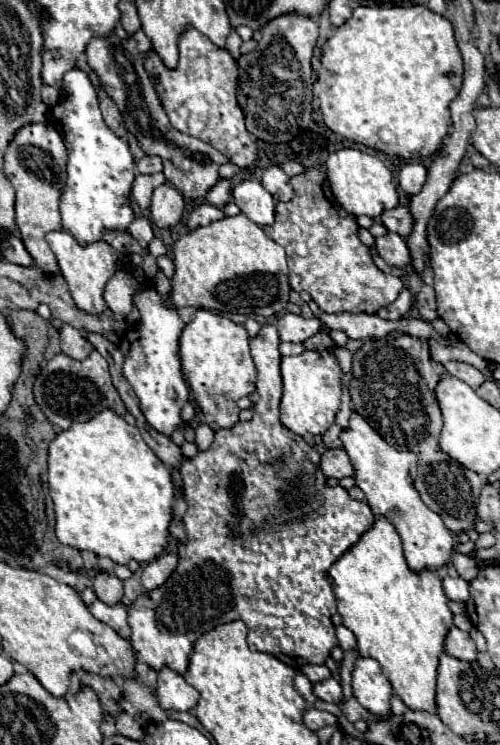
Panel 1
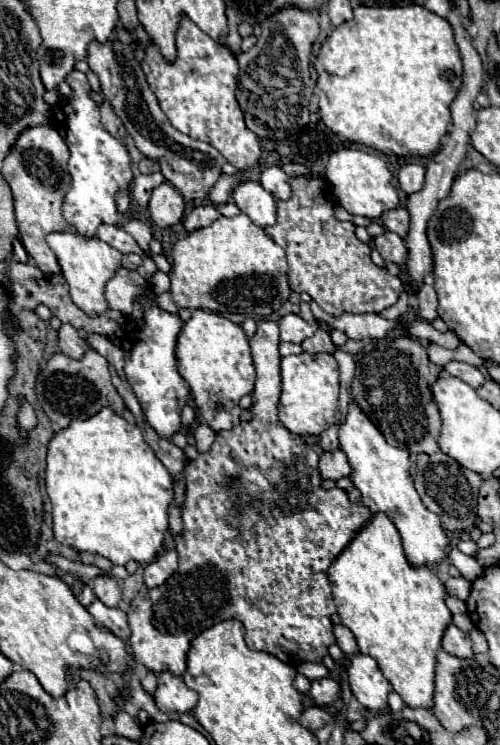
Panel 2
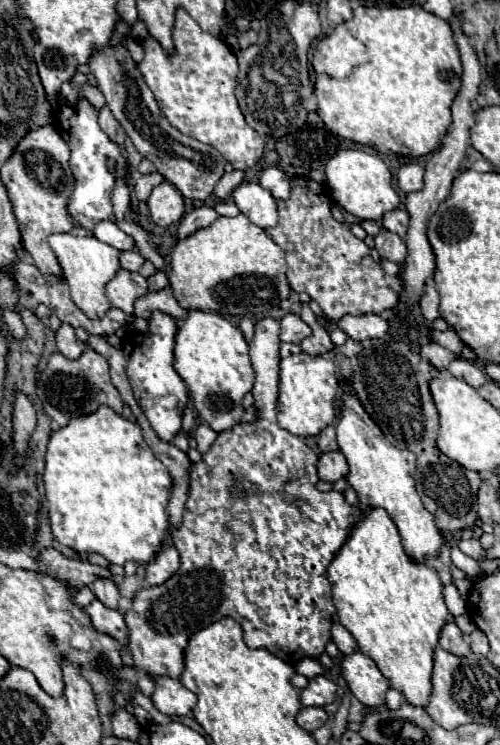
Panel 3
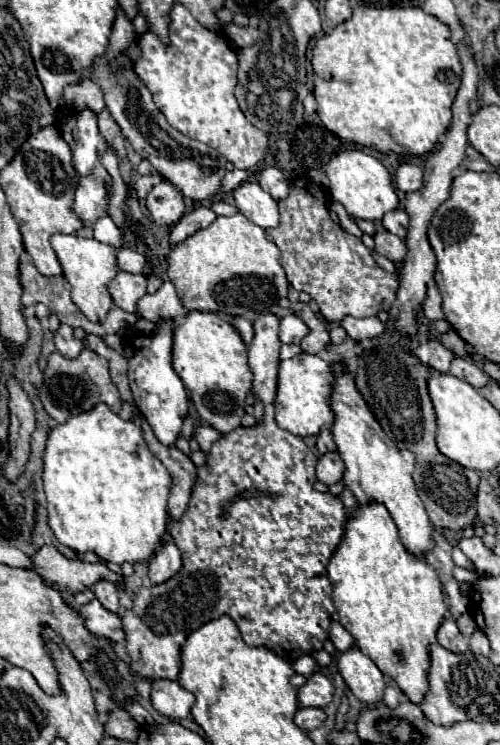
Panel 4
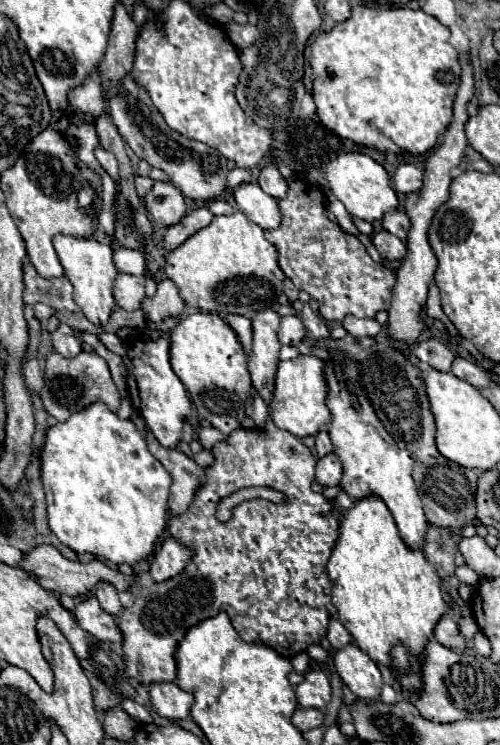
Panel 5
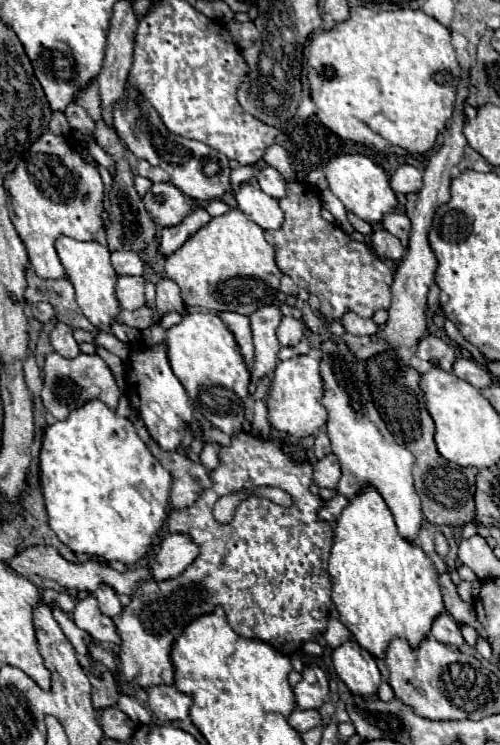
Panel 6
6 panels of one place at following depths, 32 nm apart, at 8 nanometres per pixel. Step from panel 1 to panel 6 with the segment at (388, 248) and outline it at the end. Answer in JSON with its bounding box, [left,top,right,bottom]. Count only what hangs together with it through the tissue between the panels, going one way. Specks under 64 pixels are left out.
[370,228,406,262]

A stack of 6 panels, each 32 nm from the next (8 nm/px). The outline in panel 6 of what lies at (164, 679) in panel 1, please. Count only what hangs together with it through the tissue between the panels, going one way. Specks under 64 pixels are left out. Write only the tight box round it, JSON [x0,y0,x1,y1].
[148,684,192,720]

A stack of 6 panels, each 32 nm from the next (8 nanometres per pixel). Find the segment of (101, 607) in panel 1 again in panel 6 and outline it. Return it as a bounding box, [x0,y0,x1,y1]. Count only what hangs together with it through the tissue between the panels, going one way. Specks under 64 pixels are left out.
[72,594,120,644]

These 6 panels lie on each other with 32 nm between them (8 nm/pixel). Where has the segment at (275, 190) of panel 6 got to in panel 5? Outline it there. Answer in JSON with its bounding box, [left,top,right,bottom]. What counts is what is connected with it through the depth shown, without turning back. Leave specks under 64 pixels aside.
[258,166,288,200]

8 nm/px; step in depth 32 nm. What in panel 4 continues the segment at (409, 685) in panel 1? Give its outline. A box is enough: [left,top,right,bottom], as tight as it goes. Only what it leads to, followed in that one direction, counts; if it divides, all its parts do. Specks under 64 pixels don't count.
[328,504,448,704]

